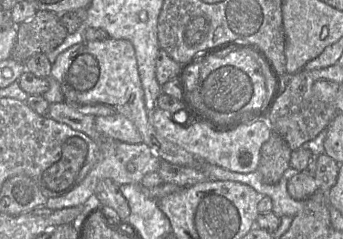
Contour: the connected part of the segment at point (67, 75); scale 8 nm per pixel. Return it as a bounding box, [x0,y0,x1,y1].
[51,38,205,169]

